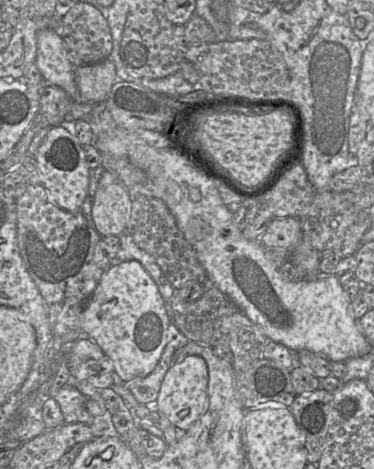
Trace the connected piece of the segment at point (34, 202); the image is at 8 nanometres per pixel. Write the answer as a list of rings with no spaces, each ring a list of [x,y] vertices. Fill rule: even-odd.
[[[29,184],[16,200],[17,238],[22,261],[37,285],[49,309],[49,320],[54,337],[63,337],[71,330],[79,330],[80,314],[84,304],[97,287],[113,261],[102,248],[102,236],[80,212],[68,212],[58,207],[42,184]]]

